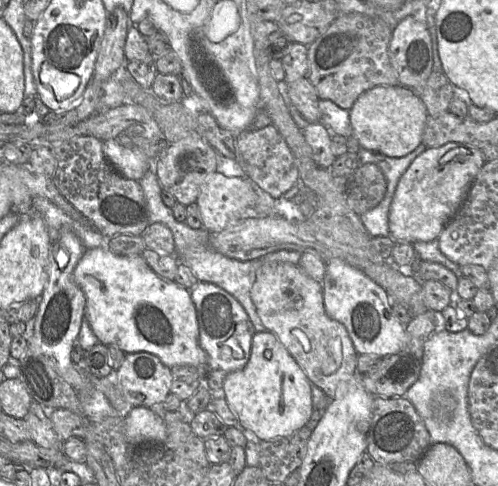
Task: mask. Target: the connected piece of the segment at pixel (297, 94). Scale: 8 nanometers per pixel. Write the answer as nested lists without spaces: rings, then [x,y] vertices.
[[[307,77],[300,78],[287,85],[287,93],[292,104],[309,123],[320,121],[320,98]]]

